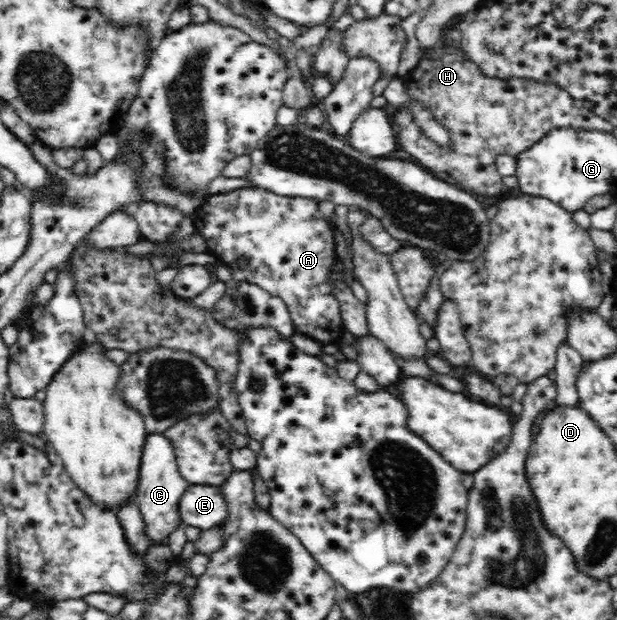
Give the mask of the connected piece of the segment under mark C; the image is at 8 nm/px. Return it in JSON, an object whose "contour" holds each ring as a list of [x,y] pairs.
{"contour":[[[153,432],[146,436],[141,448],[141,460],[138,462],[138,480],[136,501],[145,521],[145,534],[150,538],[151,545],[165,544],[169,534],[182,522],[180,500],[184,492],[191,486],[180,473],[176,463],[176,451],[173,442],[165,433]]]}

